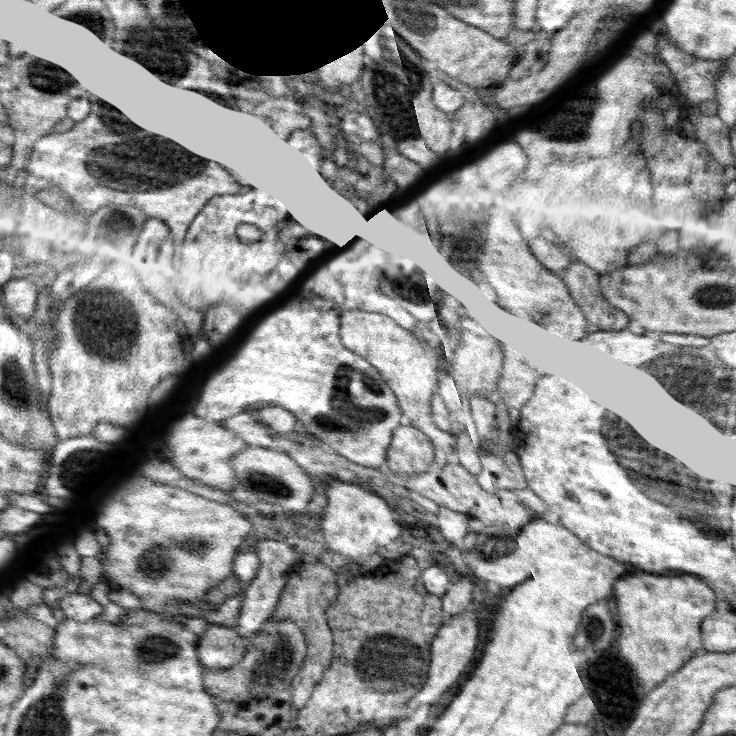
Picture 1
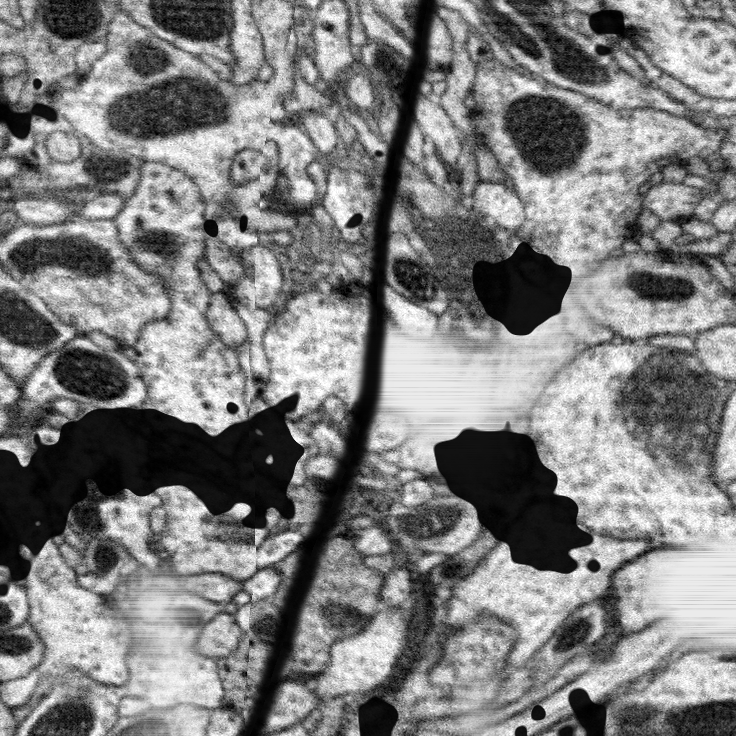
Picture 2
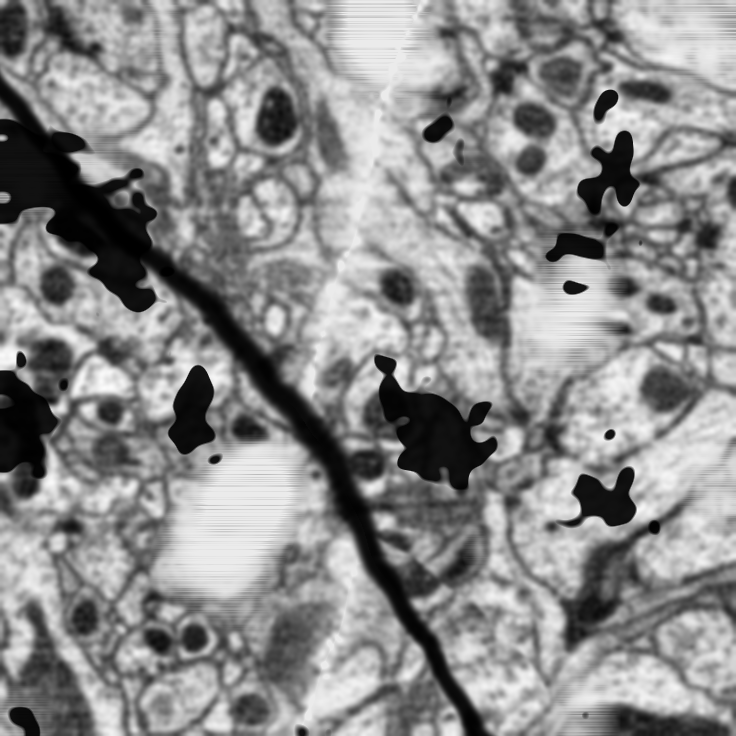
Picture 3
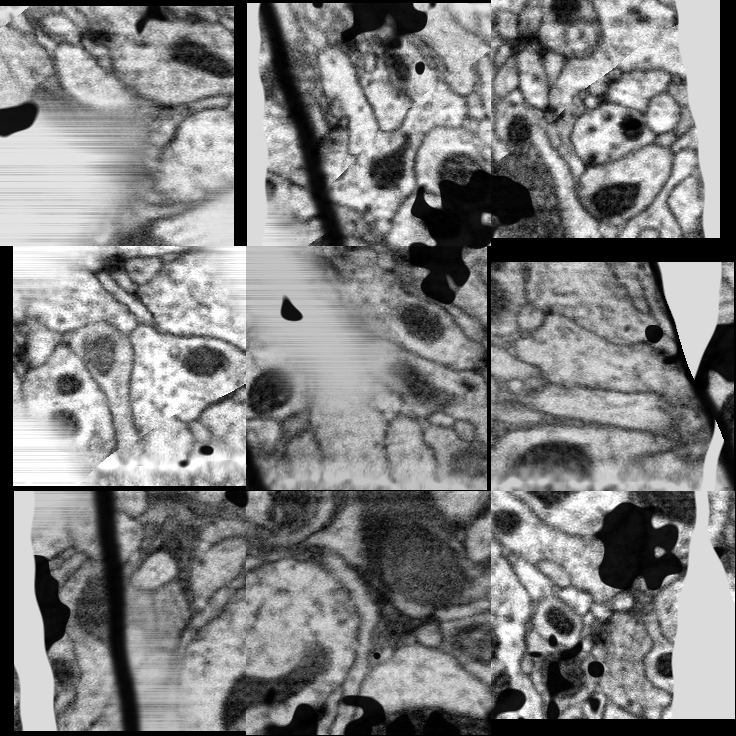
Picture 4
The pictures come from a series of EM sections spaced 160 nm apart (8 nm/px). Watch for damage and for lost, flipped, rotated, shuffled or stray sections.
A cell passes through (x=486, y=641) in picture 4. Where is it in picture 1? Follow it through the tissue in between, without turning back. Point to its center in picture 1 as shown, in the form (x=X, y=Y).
(x=725, y=632)

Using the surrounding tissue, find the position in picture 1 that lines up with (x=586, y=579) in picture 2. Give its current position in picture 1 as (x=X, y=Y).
(x=588, y=588)

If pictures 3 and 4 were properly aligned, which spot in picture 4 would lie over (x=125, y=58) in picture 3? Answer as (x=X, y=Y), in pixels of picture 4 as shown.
(x=611, y=321)

